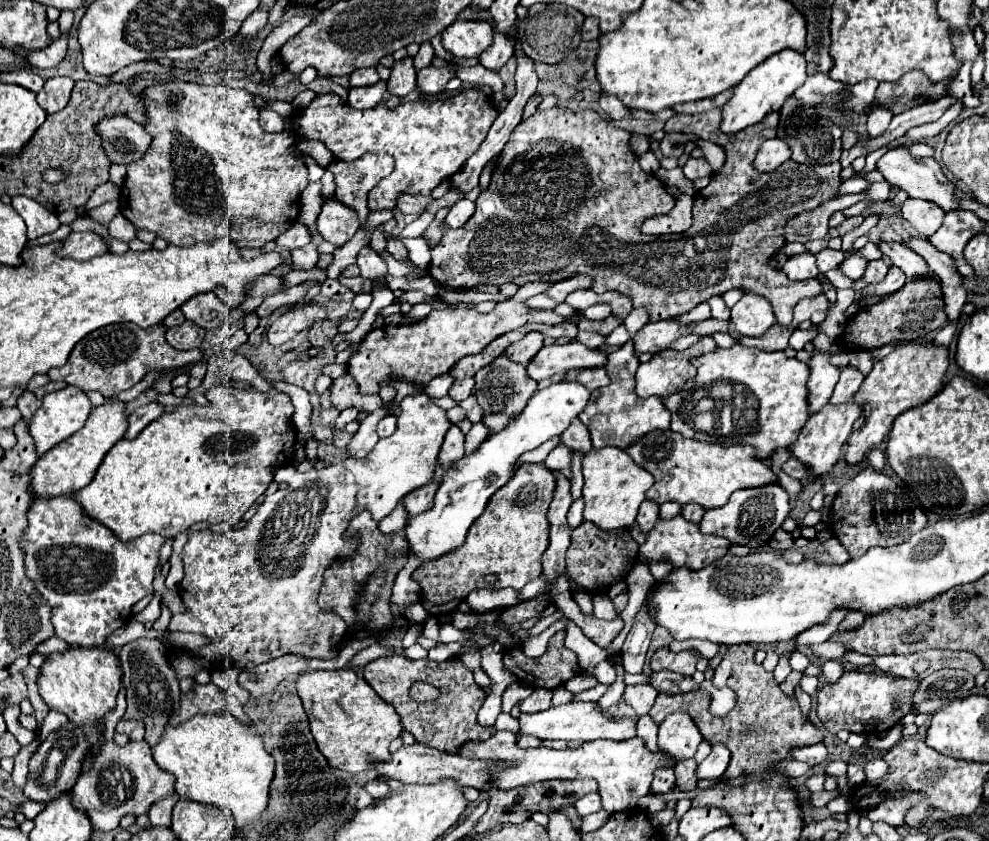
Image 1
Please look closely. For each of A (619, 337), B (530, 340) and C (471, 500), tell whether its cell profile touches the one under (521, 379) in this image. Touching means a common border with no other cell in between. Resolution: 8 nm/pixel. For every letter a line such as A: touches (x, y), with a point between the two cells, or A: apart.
A: apart
B: touches (513, 360)
C: touches (515, 414)

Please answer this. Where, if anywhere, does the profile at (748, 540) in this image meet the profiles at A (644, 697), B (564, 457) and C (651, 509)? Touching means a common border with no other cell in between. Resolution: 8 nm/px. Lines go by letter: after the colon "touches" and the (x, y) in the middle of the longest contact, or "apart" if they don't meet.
A: apart
B: apart
C: apart

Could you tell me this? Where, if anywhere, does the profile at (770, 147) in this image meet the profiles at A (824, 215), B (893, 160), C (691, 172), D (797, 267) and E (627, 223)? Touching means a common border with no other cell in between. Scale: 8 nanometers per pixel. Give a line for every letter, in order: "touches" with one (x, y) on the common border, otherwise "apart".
A: apart
B: apart
C: apart
D: apart
E: touches (756, 155)

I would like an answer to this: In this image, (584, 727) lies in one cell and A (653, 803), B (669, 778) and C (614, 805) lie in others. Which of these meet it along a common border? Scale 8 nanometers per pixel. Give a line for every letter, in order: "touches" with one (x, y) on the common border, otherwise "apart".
A: apart
B: apart
C: touches (609, 739)

